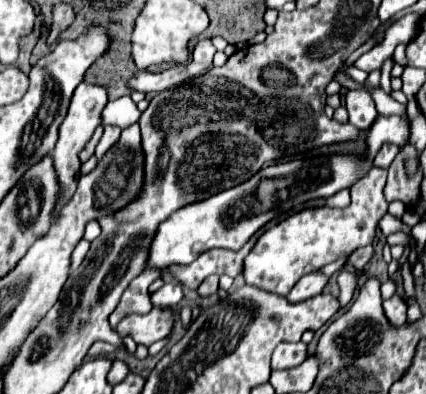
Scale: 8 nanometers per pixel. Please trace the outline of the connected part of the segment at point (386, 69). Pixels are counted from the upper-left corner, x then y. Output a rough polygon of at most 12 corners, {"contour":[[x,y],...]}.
{"contour":[[393,58],[387,59],[381,68],[380,84],[391,93],[391,70]]}

